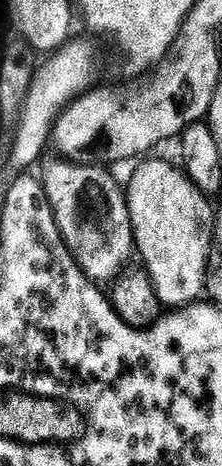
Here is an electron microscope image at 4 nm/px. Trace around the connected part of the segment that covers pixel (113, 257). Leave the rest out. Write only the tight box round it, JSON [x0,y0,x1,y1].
[43,162,136,284]

